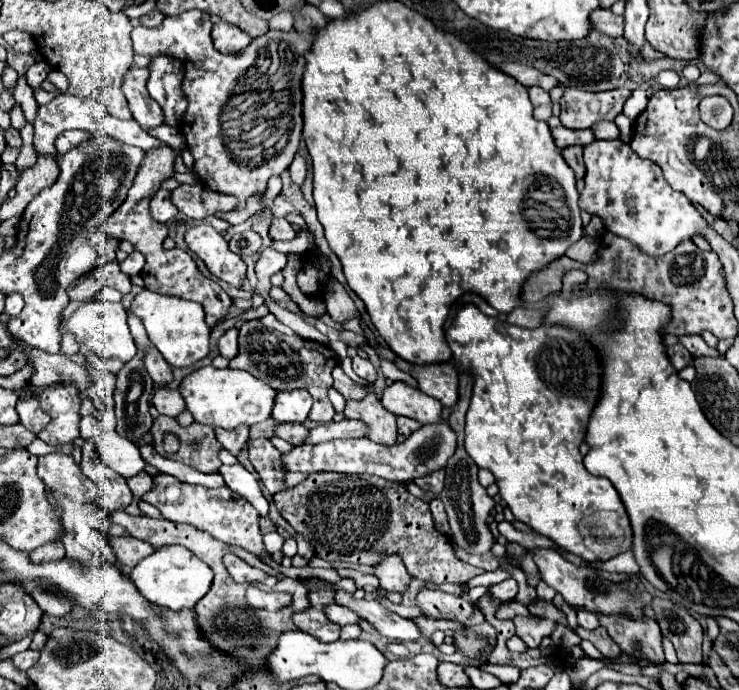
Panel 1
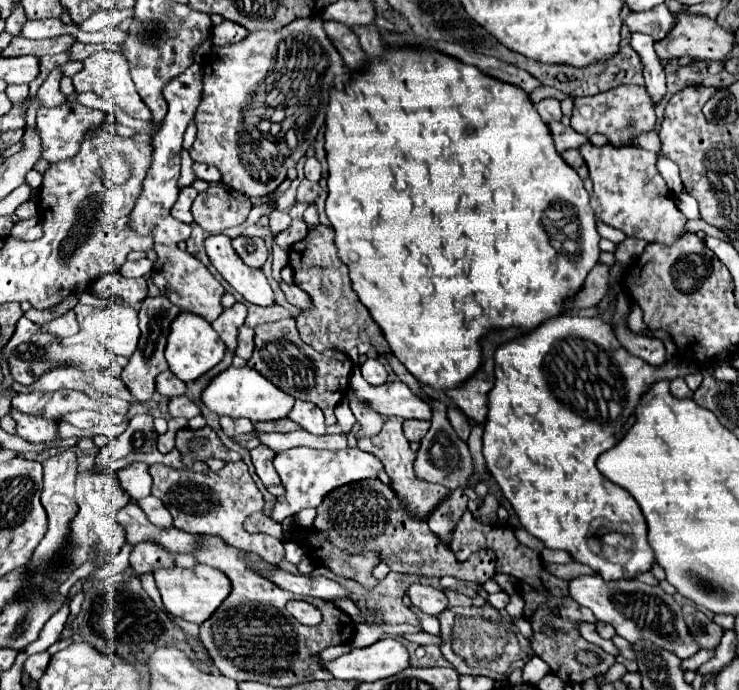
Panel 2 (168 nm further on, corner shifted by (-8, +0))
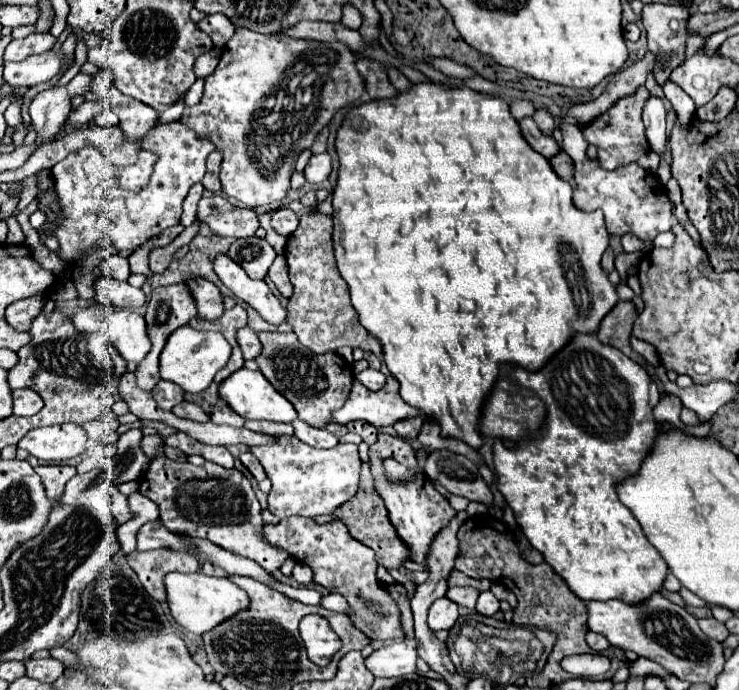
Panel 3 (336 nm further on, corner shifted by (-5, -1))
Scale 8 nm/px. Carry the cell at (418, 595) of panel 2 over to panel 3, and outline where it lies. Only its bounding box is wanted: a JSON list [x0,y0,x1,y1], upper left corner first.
[429,597,459,631]

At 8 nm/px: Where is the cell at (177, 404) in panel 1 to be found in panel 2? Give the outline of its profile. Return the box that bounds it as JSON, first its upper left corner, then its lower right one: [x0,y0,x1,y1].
[168,396,200,420]

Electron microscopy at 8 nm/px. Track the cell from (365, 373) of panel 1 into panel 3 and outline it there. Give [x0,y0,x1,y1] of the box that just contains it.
[355,367,385,391]

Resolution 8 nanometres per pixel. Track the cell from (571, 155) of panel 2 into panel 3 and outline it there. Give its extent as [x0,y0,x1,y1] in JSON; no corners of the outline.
[549,151,573,181]

